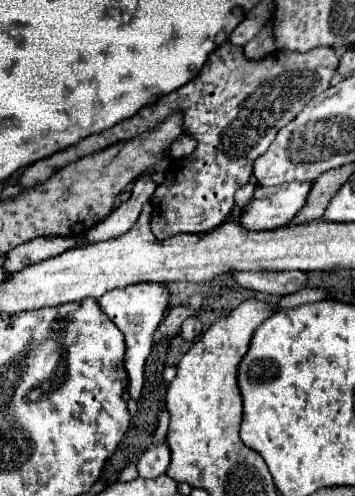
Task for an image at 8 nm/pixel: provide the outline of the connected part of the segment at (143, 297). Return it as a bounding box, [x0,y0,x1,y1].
[99,283,169,401]

